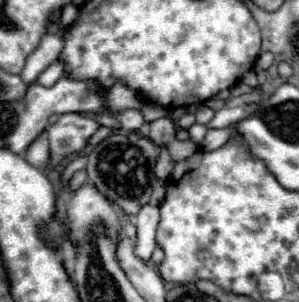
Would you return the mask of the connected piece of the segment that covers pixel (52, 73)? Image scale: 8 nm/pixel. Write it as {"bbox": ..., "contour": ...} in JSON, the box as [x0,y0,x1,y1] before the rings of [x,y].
{"bbox":[37,60,65,86],"contour":[[[55,60],[45,72],[41,72],[39,74],[39,78],[37,78],[37,82],[41,84],[41,86],[53,86],[61,76],[63,76],[63,72],[65,72],[65,62],[63,60]]]}

